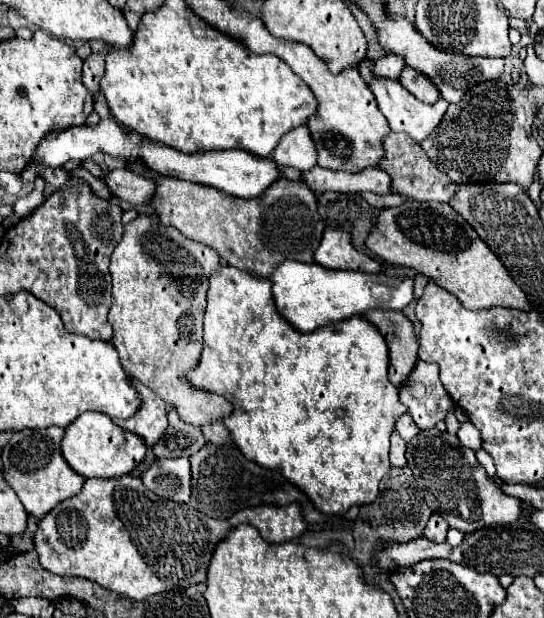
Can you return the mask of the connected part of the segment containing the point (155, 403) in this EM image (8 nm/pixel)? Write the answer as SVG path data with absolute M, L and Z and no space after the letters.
M132 380L132 384L136 386L136 390L140 390L140 398L144 402L144 406L140 406L138 414L134 414L132 418L128 420L114 420L118 426L122 426L124 430L128 432L134 432L138 434L140 438L144 438L144 444L148 448L152 448L160 436L164 434L166 426L168 426L168 420L166 420L166 402L156 396L150 388L142 386L140 382Z

